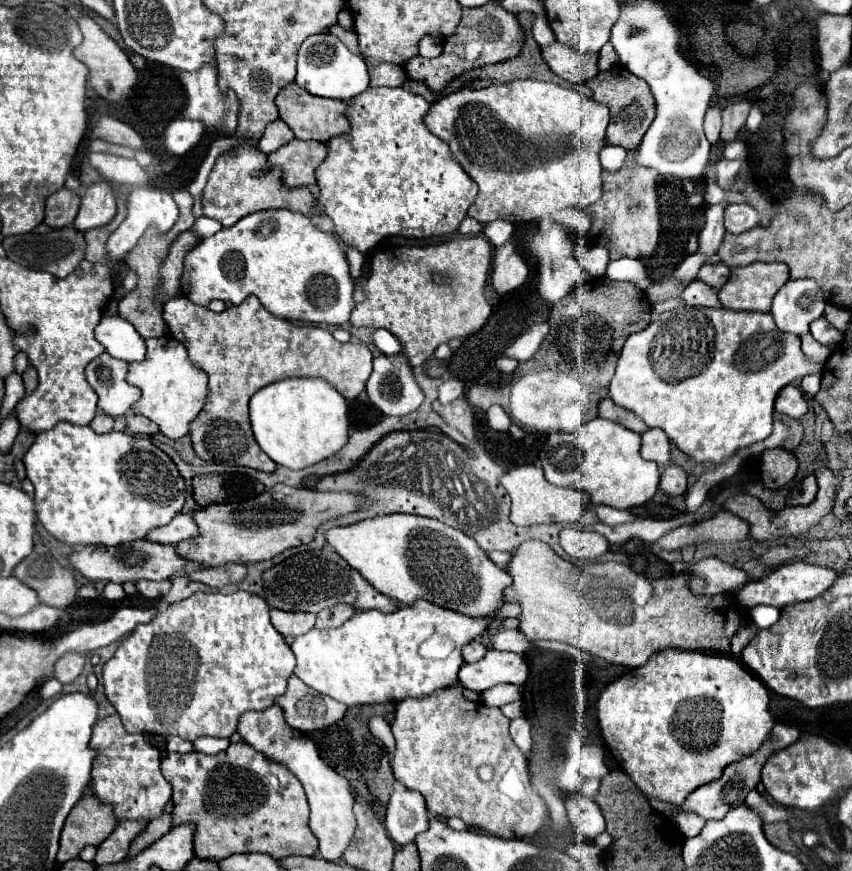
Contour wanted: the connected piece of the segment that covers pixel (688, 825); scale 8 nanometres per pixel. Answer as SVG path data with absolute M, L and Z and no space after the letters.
M687 813L687 815L677 815L675 817L675 823L677 823L677 827L683 831L683 835L685 837L695 837L695 835L699 835L699 831L703 829L703 825L705 825L705 821L699 817L699 815L691 815L691 813Z

